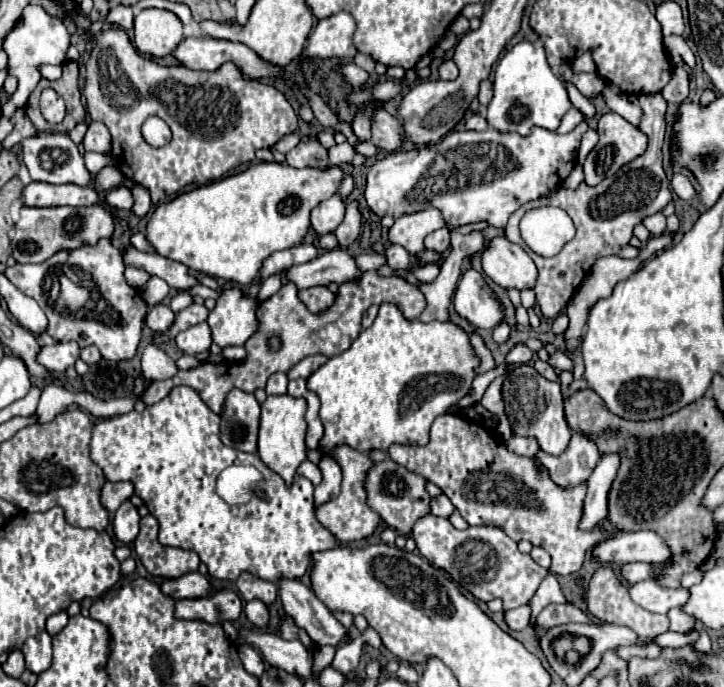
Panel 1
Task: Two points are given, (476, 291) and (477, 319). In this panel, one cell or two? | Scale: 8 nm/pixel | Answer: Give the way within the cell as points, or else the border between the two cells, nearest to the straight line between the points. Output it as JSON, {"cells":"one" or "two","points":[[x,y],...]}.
{"cells":"one","points":[[475,305]]}

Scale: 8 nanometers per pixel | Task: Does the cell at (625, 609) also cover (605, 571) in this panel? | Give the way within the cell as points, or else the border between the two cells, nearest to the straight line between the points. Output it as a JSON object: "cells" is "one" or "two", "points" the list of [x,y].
{"cells":"one","points":[[612,590]]}

